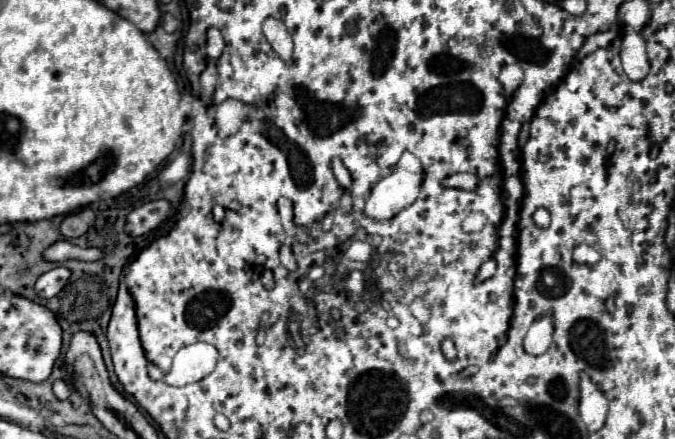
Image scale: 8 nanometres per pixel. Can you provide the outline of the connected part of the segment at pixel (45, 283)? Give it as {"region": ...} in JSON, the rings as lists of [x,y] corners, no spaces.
{"region":[[[54,267],[48,273],[38,277],[38,281],[34,283],[34,293],[42,299],[56,297],[62,291],[62,287],[66,285],[68,277],[70,277],[70,271],[66,267]]]}

